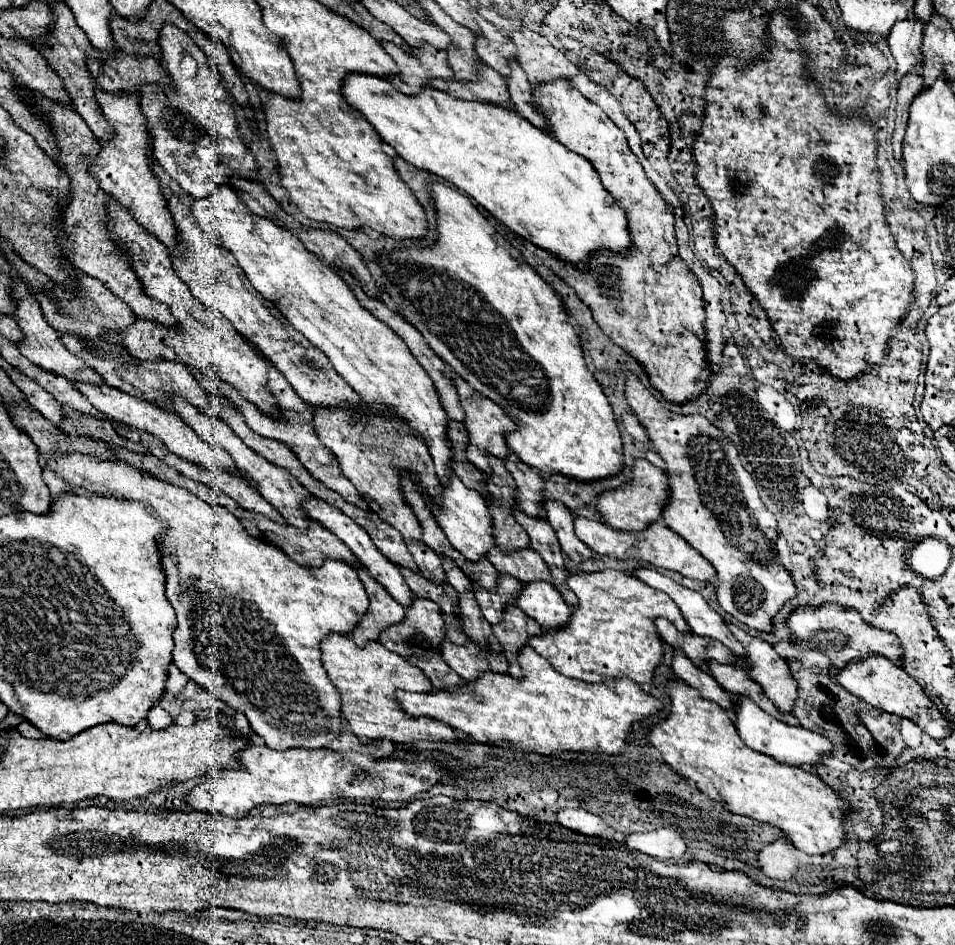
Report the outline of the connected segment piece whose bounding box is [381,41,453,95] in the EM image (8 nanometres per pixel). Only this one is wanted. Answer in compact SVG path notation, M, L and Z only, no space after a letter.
M381 41L381 47L397 63L397 77L389 77L389 81L395 81L399 91L407 95L417 93L423 85L429 85L431 77L453 77L453 71L447 63L447 53L429 43L421 43L421 47L415 47L411 51L403 51L389 41Z

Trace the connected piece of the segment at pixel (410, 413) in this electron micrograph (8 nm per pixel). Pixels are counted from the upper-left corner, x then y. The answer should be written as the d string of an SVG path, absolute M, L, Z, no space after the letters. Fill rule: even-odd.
M221 187L221 193L211 193L211 195L207 195L207 197L201 197L201 199L193 199L193 203L191 203L191 217L195 219L195 223L205 231L205 233L213 233L213 235L217 235L217 237L221 237L221 241L223 241L223 247L227 249L227 251L231 251L233 255L235 255L235 259L237 259L237 265L243 269L243 273L247 275L247 279L251 281L251 285L265 297L265 299L269 299L269 301L273 301L273 303L277 303L277 307L279 307L279 311L289 319L289 323L297 329L297 331L301 331L317 349L321 349L329 359L331 359L331 363L333 363L333 367L341 373L341 377L361 395L361 399L365 401L365 403L369 403L371 407L393 407L395 411L397 411L397 415L399 417L403 417L403 419L407 419L423 437L425 437L425 441L427 441L427 445L429 445L429 453L431 453L431 457L433 457L433 461L435 461L435 471L437 471L437 475L439 475L439 479L445 483L445 479L447 479L447 473L445 473L445 469L449 467L449 461L451 461L451 443L449 443L449 439L447 439L447 413L445 413L445 409L441 407L441 401L439 401L439 395L437 395L437 391L435 391L435 385L433 385L433 381L429 379L429 375L425 373L425 369L417 363L417 359L409 353L409 349L407 349L407 345L403 343L403 339L401 337L397 337L395 335L395 331L391 329L391 327L387 327L383 321L379 321L379 319L375 319L373 317L373 313L369 313L365 307L361 307L359 305L359 301L355 299L355 295L351 293L351 289L347 287L347 283L329 267L329 265L325 265L317 255L313 255L311 251L307 251L305 249L305 245L289 231L289 229L285 229L285 227L279 227L279 225L275 225L271 219L265 219L265 217L259 217L259 215L255 215L253 211L249 211L249 207L245 207L245 203L239 199L239 195L237 195L237 191L233 189L233 187Z

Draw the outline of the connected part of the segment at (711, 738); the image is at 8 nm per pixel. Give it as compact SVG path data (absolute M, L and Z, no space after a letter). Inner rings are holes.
M671 679L665 685L665 695L671 697L671 711L647 735L665 763L695 781L705 795L723 803L731 813L779 827L807 855L825 855L843 845L841 815L849 805L827 783L811 771L779 763L769 755L745 747L729 713L717 703L699 697L691 685Z

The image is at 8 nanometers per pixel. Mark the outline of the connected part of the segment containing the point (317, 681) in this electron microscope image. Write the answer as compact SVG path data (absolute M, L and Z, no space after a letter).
M53 451L45 455L43 465L73 487L137 499L161 515L167 525L165 535L157 539L165 573L165 595L179 621L173 631L173 663L191 681L233 705L233 709L243 711L251 729L273 749L321 749L331 745L341 731L341 703L321 665L319 643L329 631L351 633L365 607L369 607L365 587L351 565L337 559L325 559L321 567L293 563L279 547L249 535L241 521L225 507L211 505L189 493L189 489L161 481L127 461L101 461L97 455Z

